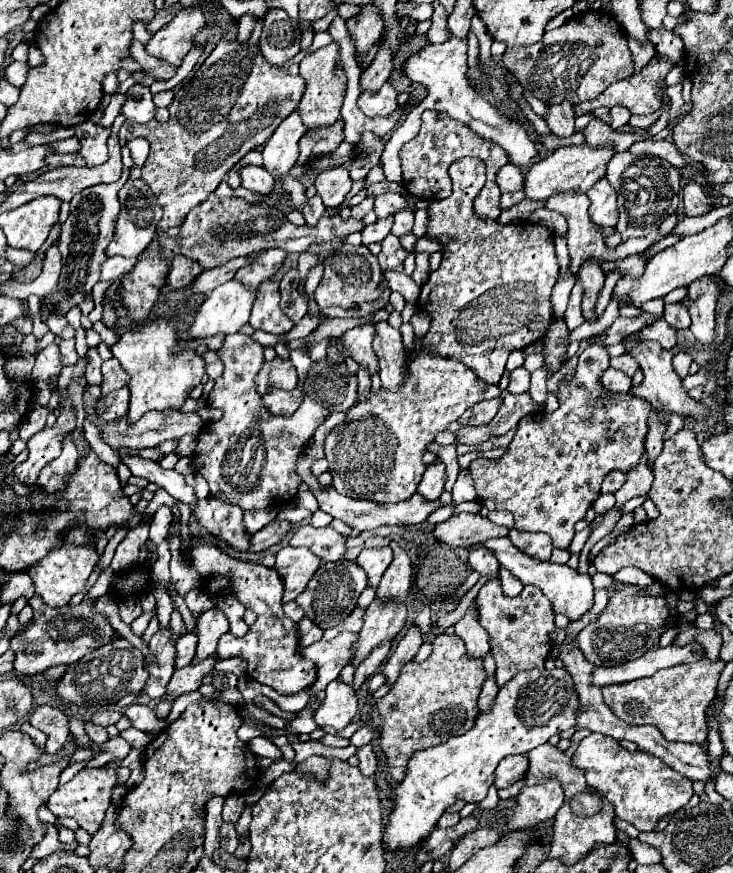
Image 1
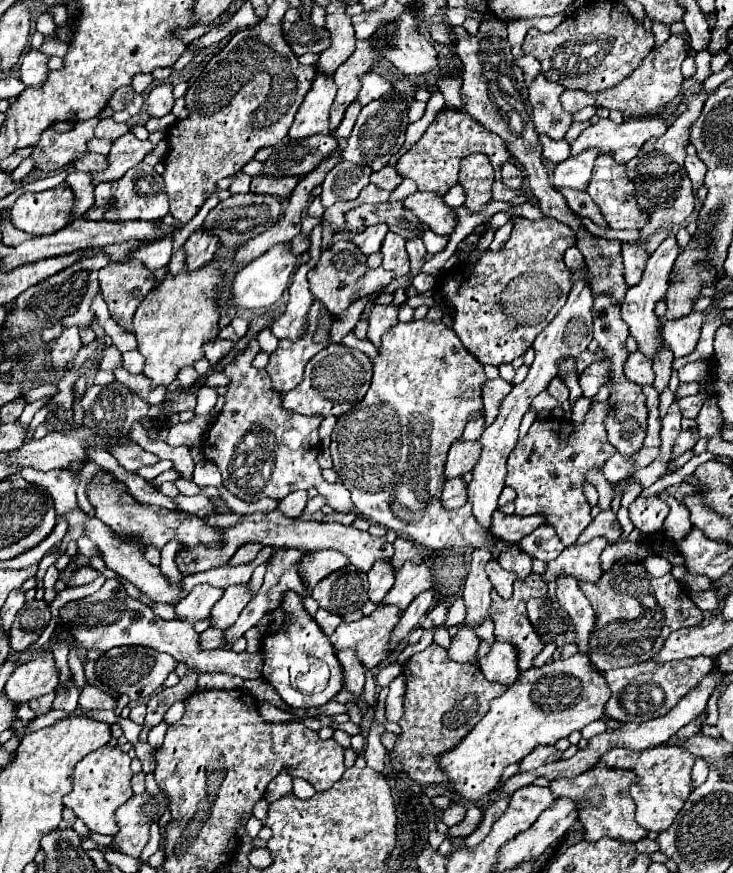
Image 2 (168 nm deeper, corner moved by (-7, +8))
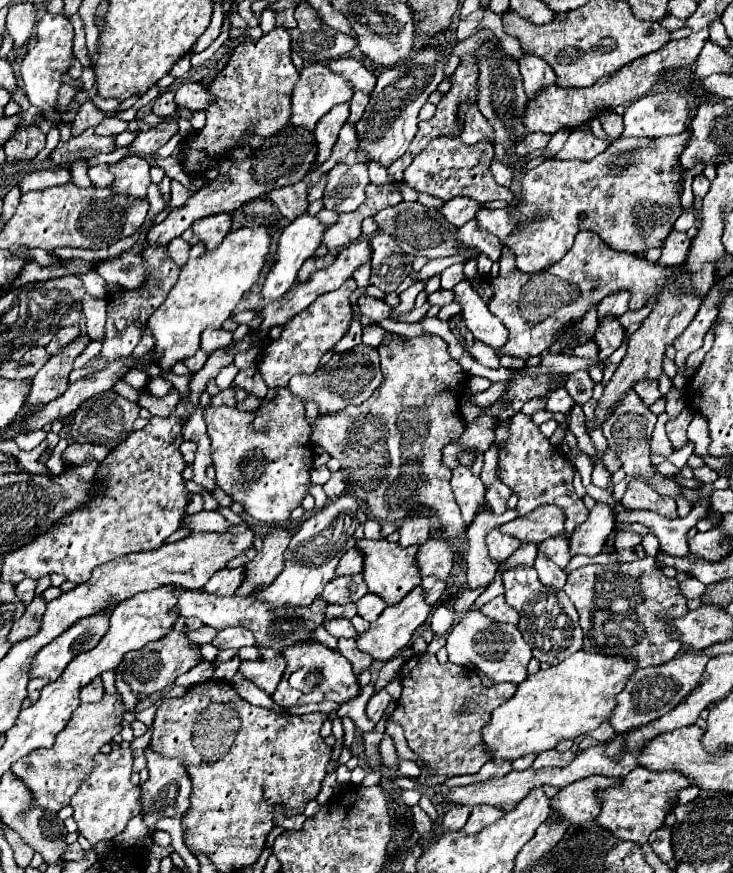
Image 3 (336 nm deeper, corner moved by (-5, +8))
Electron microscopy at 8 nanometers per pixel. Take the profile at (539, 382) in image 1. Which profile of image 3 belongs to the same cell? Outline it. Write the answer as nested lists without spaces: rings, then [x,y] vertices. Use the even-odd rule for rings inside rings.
[[[560,387],[560,389],[556,389],[556,393],[550,393],[550,395],[548,395],[548,401],[546,401],[544,411],[550,411],[550,413],[564,413],[564,415],[568,415],[572,407],[574,407],[572,397],[568,397],[568,393],[564,393],[564,389]]]

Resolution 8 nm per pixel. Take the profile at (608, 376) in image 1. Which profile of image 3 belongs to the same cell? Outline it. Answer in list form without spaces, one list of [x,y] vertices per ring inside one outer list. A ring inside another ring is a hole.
[[[576,371],[576,373],[572,373],[572,375],[568,375],[568,379],[566,379],[566,383],[564,383],[564,389],[568,391],[568,395],[570,395],[578,405],[590,401],[590,397],[592,397],[592,387],[594,387],[594,383],[592,383],[588,371]]]

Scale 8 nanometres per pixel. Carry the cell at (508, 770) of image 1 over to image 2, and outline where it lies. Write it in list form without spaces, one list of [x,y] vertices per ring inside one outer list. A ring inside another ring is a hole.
[[[538,745],[536,749],[532,749],[520,763],[518,763],[518,771],[532,771],[540,765],[546,763],[554,763],[562,757],[562,753],[556,747],[548,747],[548,745]]]

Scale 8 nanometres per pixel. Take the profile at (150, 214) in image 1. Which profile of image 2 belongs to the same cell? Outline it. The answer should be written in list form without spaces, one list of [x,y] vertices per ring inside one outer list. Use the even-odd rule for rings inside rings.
[[[138,163],[126,177],[118,181],[102,181],[96,185],[96,207],[106,207],[110,201],[114,205],[106,211],[108,221],[126,221],[126,219],[160,219],[170,211],[170,201],[164,189],[162,175],[154,173],[152,165]]]

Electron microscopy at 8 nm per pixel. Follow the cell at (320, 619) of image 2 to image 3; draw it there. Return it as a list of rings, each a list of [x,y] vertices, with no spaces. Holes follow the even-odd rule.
[[[328,605],[328,619],[336,619],[336,617],[346,617],[346,619],[352,619],[356,615],[356,605]]]

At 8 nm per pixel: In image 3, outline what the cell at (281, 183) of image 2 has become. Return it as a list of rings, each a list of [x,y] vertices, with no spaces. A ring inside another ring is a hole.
[[[300,181],[296,185],[288,185],[288,187],[280,187],[274,189],[272,193],[266,195],[266,199],[270,203],[274,203],[278,207],[278,211],[288,219],[294,221],[296,217],[304,215],[308,209],[308,201],[306,201],[306,183]]]

